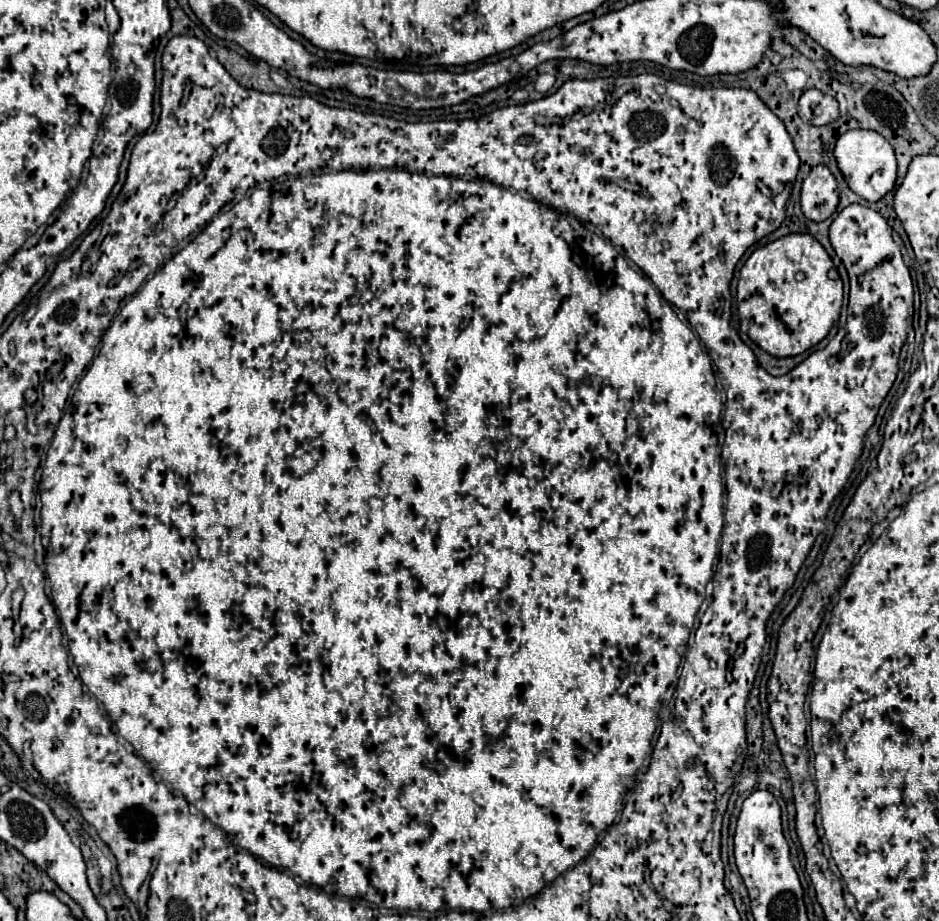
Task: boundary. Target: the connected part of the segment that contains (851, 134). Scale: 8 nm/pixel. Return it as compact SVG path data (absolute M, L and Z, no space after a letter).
M852 129L840 135L834 147L834 155L838 161L838 169L842 171L848 187L860 195L862 199L874 203L882 199L888 191L894 189L896 185L896 157L892 145L880 133L876 131L866 131L866 129Z

